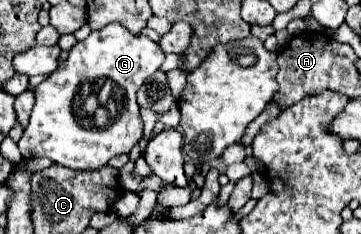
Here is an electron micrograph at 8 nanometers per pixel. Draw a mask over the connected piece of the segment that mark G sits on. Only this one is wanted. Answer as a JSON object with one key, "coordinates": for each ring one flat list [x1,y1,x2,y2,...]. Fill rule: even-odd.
{"coordinates":[[112,22,102,30,90,32,90,36,82,42,76,42,68,52,68,58,60,64,52,76,40,82,34,88,36,104,30,116,28,130,24,130,18,148,24,158,30,156,46,156,56,164,62,164,74,172,98,170,110,162,110,158,130,152,130,148,142,138,142,118,140,106,136,102,138,88,150,78,164,62,166,54,160,44,142,36,124,30,120,24]]}

